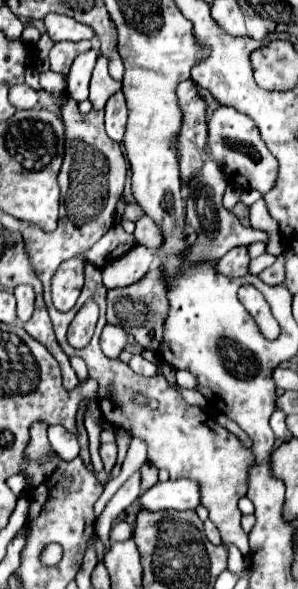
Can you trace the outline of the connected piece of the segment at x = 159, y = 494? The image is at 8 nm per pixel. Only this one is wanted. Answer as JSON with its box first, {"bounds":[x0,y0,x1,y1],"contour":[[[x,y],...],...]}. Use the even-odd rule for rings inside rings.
{"bounds":[137,479,199,511],"contour":[[[191,479],[157,483],[137,499],[139,509],[165,511],[165,509],[195,509],[199,505],[199,485]]]}

